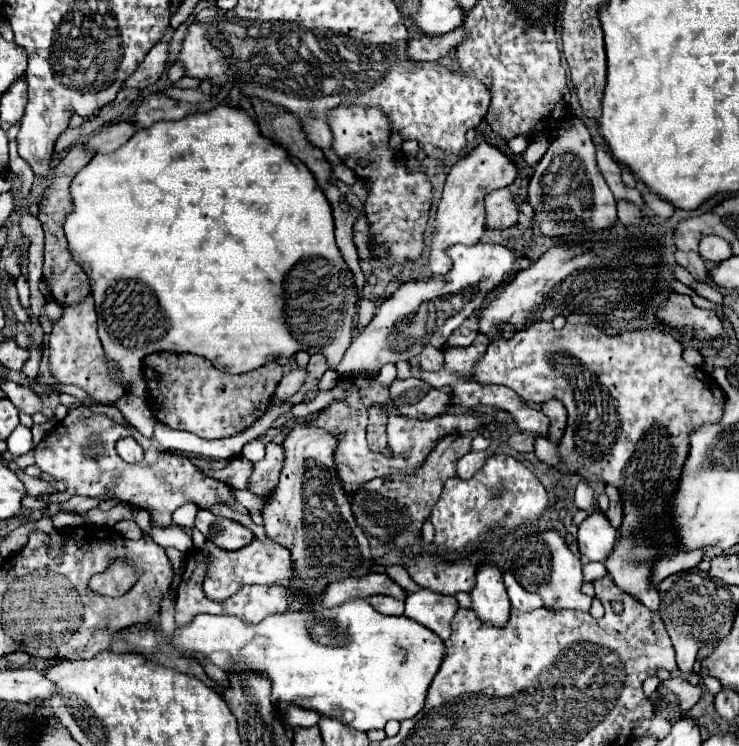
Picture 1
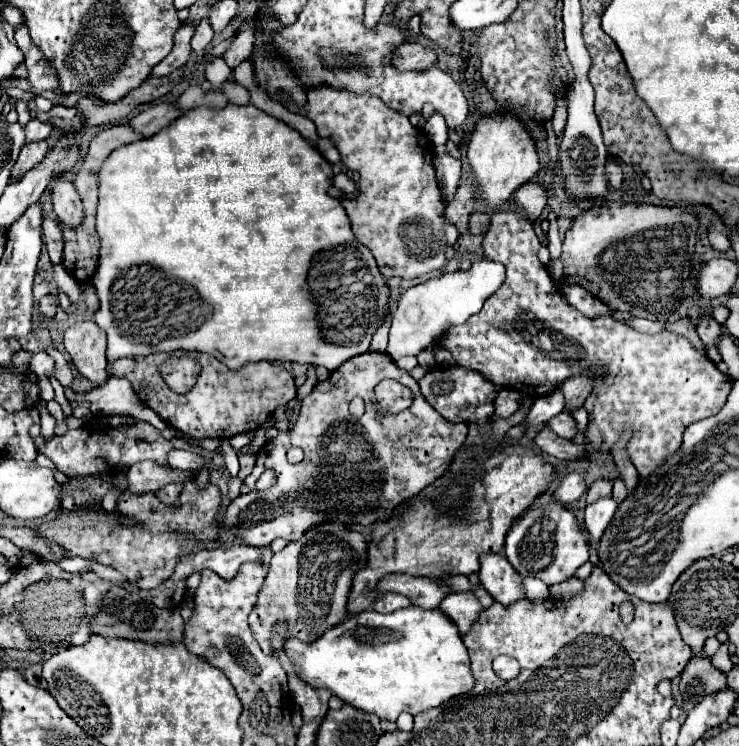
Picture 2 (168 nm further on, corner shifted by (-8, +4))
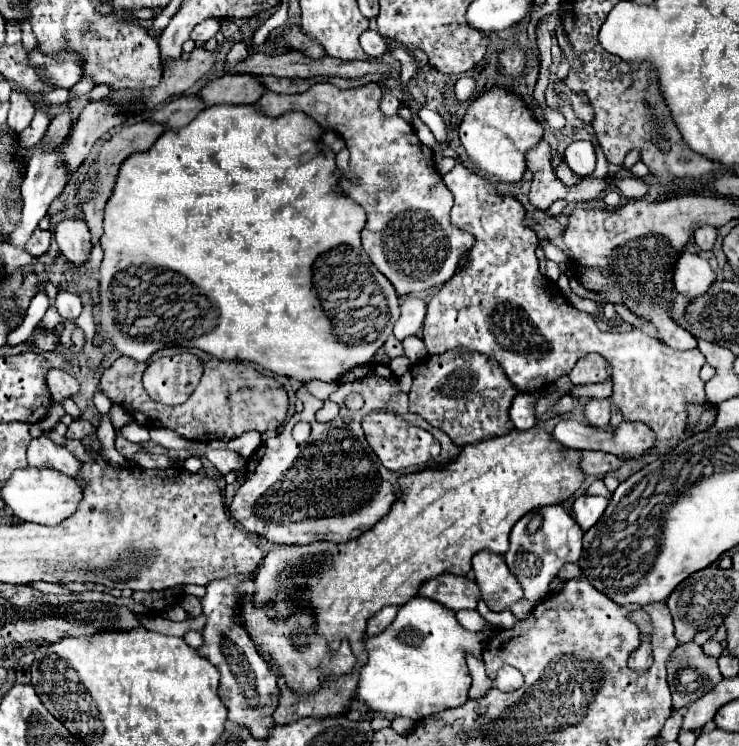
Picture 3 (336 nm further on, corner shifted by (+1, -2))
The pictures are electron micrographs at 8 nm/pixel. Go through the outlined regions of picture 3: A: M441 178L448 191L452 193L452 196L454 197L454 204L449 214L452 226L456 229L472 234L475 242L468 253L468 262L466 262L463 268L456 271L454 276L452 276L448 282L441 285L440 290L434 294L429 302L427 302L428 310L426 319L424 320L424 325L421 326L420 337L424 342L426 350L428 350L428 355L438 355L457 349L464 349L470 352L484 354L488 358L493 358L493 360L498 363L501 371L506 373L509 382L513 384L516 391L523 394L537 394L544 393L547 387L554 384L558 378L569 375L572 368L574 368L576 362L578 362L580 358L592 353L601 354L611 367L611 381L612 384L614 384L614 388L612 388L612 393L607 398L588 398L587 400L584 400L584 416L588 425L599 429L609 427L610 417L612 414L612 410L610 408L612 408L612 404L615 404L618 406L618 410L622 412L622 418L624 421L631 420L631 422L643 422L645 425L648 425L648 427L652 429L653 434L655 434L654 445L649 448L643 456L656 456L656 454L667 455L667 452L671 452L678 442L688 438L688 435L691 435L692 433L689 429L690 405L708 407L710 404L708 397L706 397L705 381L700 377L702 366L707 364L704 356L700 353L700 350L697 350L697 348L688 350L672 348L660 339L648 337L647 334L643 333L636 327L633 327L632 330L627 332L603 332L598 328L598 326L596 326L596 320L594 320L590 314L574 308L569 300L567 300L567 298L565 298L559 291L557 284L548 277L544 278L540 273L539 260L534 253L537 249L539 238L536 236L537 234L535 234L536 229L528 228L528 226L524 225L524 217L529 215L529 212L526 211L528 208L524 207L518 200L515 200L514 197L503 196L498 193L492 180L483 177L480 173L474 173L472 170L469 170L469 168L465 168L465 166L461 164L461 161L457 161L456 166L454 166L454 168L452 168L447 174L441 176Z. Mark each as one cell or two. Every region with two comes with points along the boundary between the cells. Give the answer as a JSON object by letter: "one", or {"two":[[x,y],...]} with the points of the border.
{"A":"one"}

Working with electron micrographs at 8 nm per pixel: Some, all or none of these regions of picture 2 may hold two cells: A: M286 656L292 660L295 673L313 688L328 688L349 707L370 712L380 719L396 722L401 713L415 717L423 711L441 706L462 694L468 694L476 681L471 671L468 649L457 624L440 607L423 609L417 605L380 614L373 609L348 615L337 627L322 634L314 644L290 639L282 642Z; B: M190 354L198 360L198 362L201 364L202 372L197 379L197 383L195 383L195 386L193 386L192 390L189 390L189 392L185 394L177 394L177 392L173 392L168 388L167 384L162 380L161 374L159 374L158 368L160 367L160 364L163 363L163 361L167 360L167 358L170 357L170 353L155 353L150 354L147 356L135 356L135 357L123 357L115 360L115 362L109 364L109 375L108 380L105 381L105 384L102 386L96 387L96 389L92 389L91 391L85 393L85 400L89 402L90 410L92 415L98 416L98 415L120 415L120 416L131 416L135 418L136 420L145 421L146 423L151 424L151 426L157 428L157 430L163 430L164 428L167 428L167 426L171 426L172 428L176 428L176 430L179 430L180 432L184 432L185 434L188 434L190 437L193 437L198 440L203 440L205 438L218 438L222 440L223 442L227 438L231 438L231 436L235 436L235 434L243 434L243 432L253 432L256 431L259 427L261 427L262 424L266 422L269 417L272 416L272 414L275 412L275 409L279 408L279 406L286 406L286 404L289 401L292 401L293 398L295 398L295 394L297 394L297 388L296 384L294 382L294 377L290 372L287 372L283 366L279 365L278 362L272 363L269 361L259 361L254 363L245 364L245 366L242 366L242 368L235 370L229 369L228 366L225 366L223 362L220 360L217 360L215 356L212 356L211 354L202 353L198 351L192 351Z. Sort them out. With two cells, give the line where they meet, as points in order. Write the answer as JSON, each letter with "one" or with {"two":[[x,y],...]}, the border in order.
{"A":"one","B":{"two":[[109,374],[111,373],[125,379],[136,397],[150,407],[168,425]]}}

